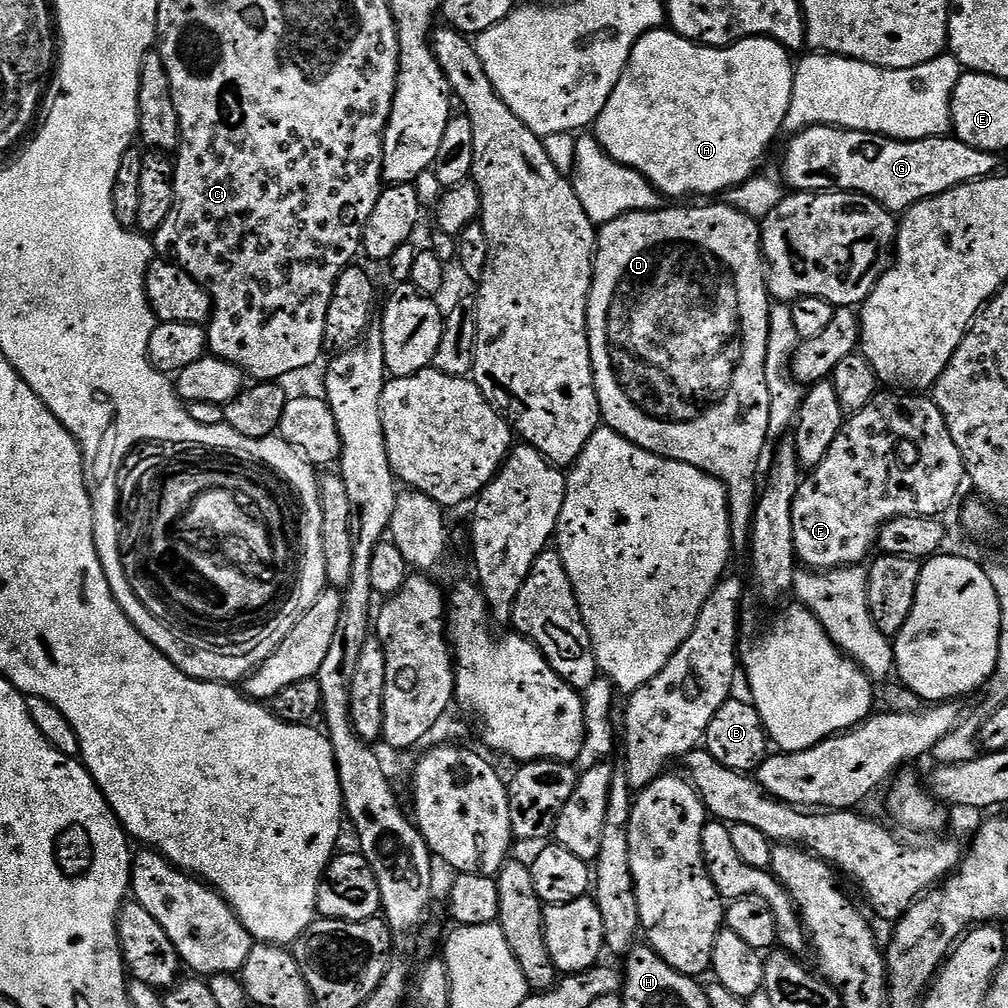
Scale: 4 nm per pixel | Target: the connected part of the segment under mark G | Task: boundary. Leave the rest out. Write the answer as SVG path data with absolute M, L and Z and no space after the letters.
M813 124L791 137L784 152L784 176L782 180L796 192L861 192L877 200L893 214L903 214L918 202L934 198L959 184L985 179L997 171L997 153L983 152L980 148L947 136L931 136L925 140L891 140L873 132L859 132L849 128L833 128L827 124Z

